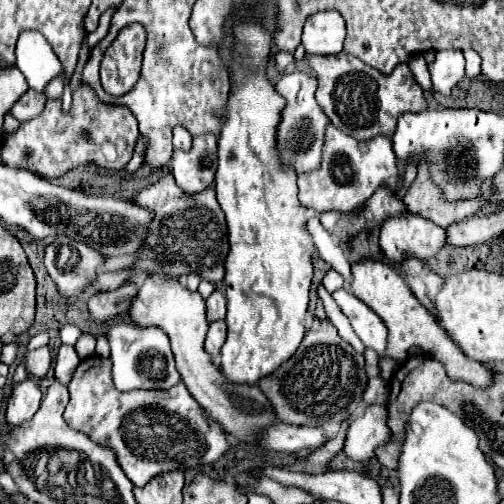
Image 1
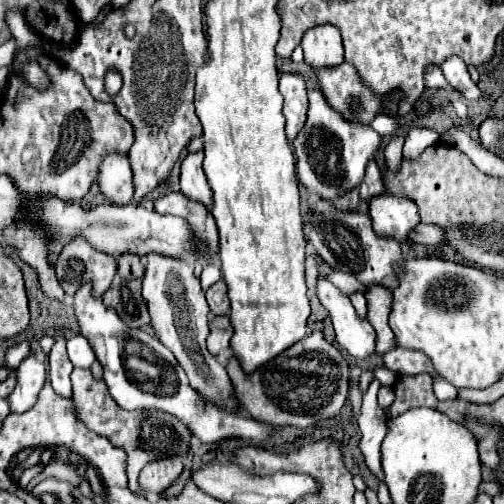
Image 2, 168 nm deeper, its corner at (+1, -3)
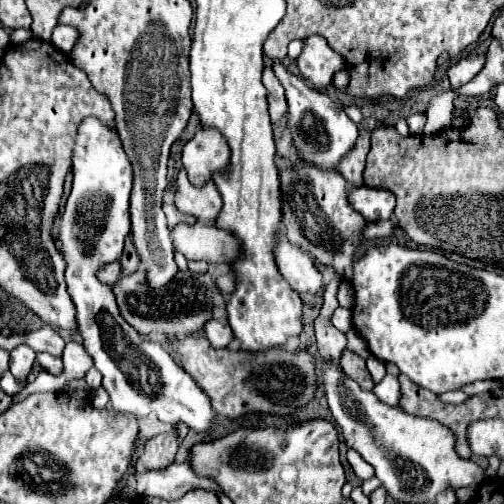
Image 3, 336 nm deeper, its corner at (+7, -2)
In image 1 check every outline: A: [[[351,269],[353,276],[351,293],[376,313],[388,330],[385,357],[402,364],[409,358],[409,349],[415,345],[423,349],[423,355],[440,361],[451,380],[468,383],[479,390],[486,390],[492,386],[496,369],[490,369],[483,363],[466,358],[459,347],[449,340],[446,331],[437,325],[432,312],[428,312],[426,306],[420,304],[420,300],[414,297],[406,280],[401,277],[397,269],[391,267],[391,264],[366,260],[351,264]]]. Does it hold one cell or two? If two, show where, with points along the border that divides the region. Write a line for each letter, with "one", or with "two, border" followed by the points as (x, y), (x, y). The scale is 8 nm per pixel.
A: one

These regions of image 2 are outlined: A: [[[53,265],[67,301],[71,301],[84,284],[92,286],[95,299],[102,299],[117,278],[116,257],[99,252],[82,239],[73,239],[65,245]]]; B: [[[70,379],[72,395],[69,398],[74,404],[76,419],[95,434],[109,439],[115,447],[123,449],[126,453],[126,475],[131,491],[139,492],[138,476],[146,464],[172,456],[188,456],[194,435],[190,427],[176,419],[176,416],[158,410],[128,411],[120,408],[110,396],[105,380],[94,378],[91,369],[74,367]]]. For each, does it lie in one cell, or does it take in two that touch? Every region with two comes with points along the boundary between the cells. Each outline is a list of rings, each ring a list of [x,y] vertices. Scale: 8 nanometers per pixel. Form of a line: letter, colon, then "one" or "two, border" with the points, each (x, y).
A: one
B: one

